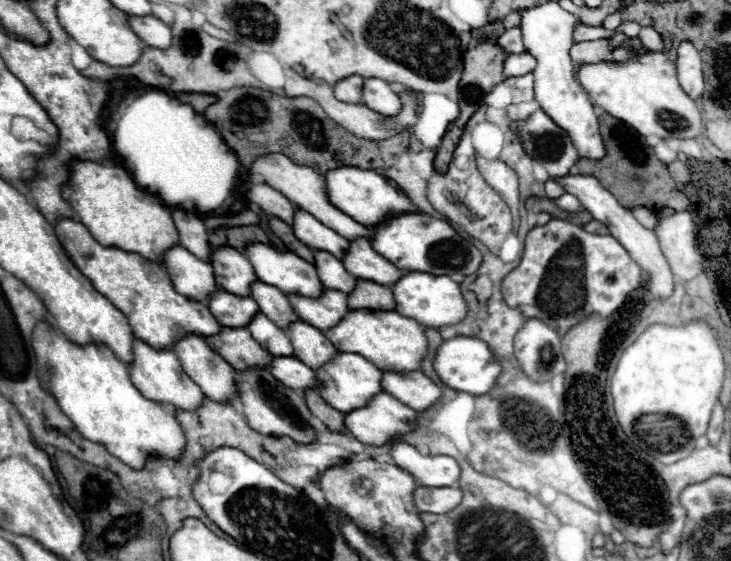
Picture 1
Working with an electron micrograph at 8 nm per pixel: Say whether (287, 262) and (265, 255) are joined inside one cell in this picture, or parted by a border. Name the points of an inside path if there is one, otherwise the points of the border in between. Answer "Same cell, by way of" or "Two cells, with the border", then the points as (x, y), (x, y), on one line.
Same cell, by way of (276, 263)

